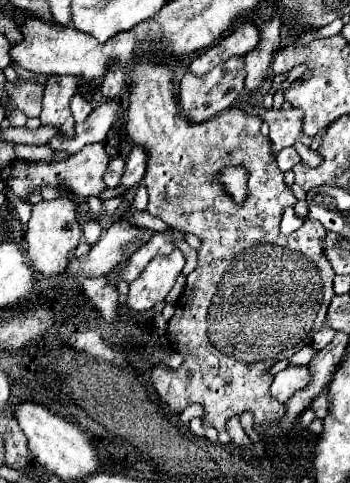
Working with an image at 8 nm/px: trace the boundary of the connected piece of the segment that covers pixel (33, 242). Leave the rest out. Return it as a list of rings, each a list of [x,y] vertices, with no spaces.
[[[57,198],[57,200],[41,200],[39,204],[35,204],[31,220],[27,224],[25,240],[27,240],[27,258],[31,260],[33,270],[37,270],[45,278],[51,278],[63,272],[69,264],[69,252],[81,240],[75,202],[69,198]]]

